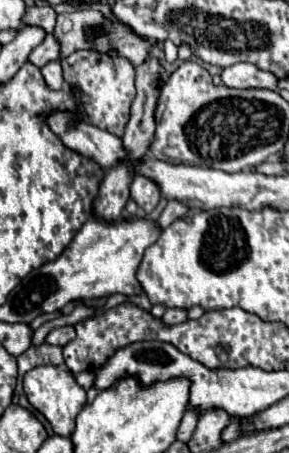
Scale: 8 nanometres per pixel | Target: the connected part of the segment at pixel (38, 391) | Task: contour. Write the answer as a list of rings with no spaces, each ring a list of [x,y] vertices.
[[[45,365],[45,367],[35,367],[31,371],[27,371],[23,375],[23,391],[29,399],[29,403],[45,415],[45,419],[49,421],[51,429],[61,435],[61,437],[69,437],[73,433],[73,423],[77,413],[81,411],[81,407],[85,405],[85,389],[81,385],[77,385],[77,381],[73,379],[73,375],[69,371],[65,371],[63,367],[53,367],[53,365]]]

